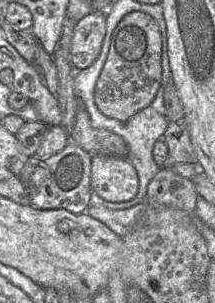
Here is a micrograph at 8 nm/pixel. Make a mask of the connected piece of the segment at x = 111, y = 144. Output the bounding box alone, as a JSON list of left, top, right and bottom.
[70,103,129,158]

